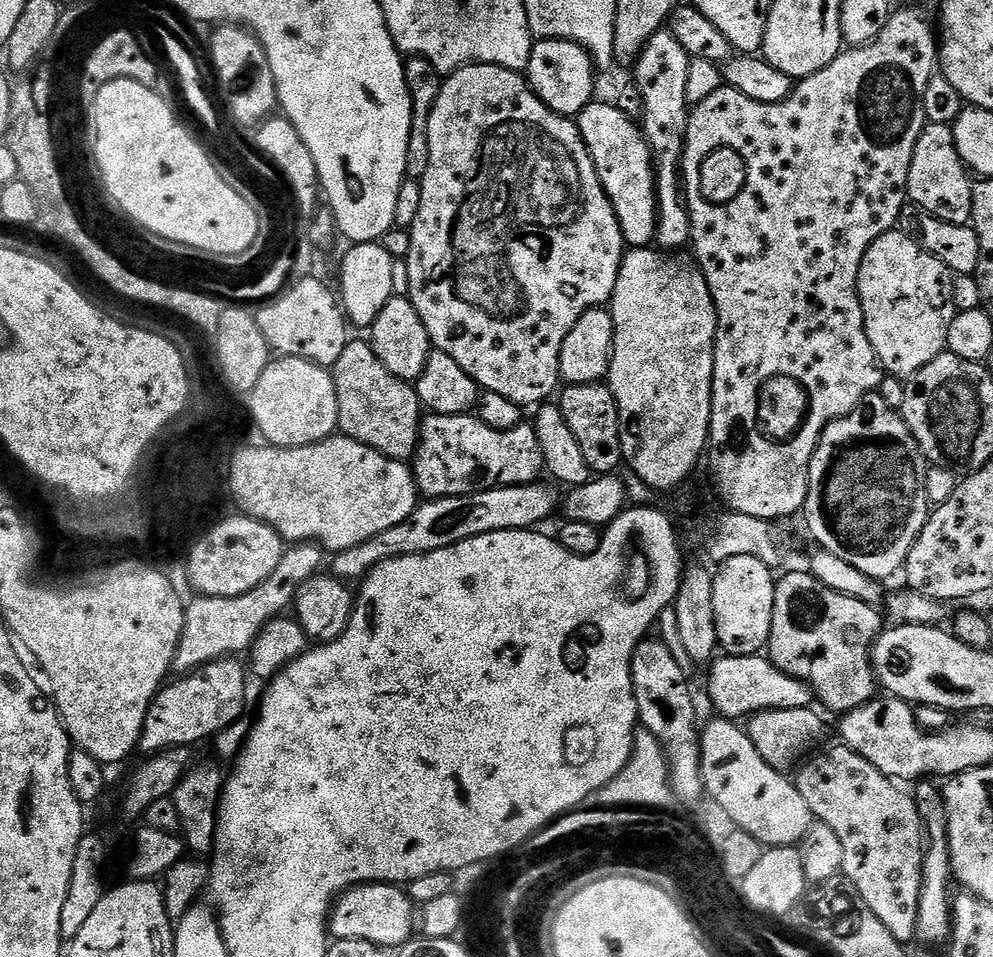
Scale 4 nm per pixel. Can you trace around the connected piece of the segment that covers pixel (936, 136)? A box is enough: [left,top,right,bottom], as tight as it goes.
[907,123,973,224]

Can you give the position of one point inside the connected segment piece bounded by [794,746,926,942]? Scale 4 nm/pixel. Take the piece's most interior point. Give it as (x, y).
(883, 837)

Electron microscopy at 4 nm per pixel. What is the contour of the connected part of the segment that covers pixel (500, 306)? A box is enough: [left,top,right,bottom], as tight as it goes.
[407,64,626,406]

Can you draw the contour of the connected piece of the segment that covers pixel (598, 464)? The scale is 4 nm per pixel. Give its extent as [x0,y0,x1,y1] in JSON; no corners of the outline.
[558,383,624,473]

